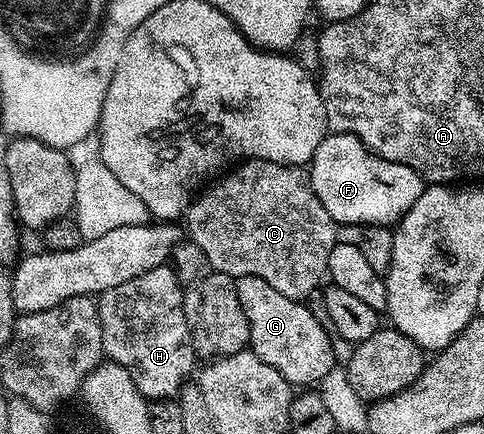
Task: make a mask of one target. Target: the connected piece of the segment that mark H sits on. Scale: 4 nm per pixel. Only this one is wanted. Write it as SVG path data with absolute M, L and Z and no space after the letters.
M164 266L149 270L121 286L113 286L97 300L106 359L112 364L120 364L133 378L139 393L155 402L180 395L181 385L188 379L186 376L190 374L191 367L195 364L195 356L197 357L197 349L183 313L184 291L184 285L180 284L174 267Z

